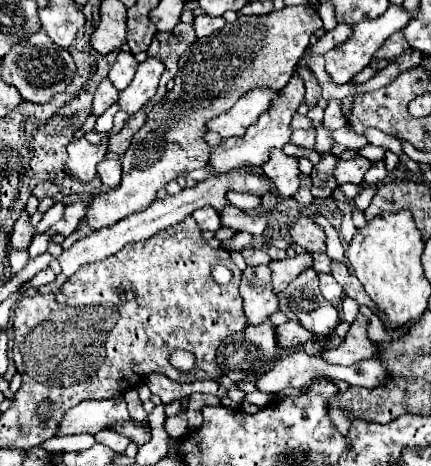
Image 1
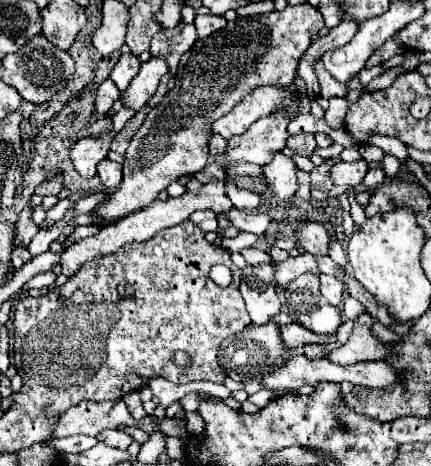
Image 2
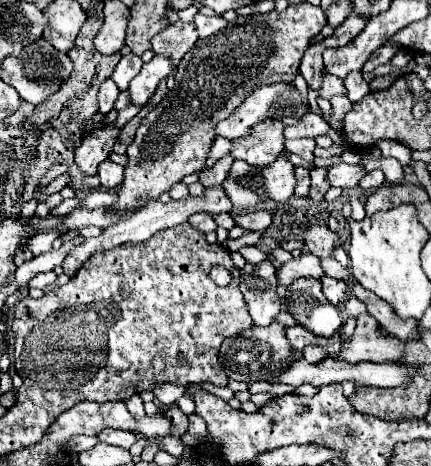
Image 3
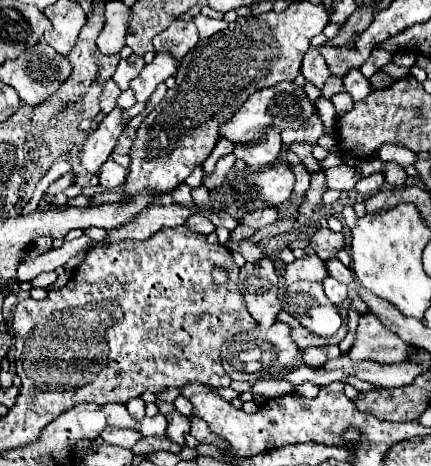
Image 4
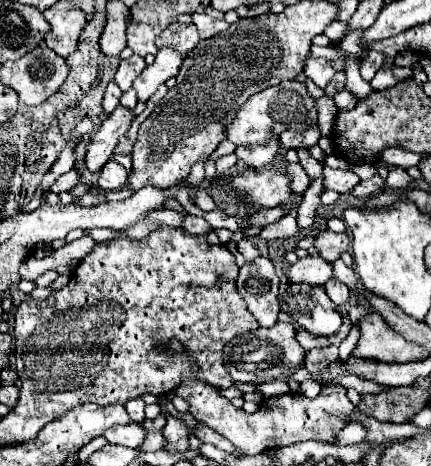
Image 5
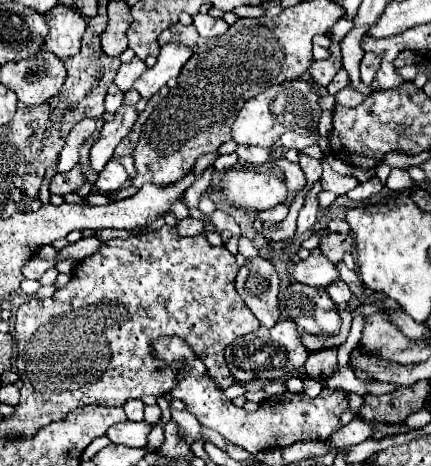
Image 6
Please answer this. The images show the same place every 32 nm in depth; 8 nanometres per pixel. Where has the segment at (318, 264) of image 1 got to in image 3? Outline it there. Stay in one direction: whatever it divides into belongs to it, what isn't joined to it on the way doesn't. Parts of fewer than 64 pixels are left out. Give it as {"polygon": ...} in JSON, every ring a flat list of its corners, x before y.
{"polygon":[[320,258,320,266,324,270,326,276,332,276,332,278,338,278,338,280,350,280,350,274,344,266,340,266,334,258]]}

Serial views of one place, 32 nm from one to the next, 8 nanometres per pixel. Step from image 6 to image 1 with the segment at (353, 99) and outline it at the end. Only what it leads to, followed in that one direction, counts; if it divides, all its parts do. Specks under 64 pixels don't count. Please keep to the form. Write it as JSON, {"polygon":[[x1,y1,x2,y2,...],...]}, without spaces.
{"polygon":[[330,100,328,102,328,108,324,110,324,128,326,130,338,130,346,124,344,116,342,116,342,110,340,110,340,100]]}

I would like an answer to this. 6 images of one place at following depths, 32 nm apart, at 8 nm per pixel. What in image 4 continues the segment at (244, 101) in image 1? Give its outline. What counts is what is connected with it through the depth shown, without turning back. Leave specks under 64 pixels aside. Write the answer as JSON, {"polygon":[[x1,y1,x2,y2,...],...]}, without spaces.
{"polygon":[[280,82,276,86,268,86,268,88,262,88,262,90,256,90,254,94,250,94,248,100,240,106,240,110,234,112,234,116,228,122,218,126,218,132,220,132,220,136,228,138,230,142,250,142,250,140,258,140,260,130,268,124,272,124,280,130,298,128,312,114,314,114,314,106,306,98,306,92,300,90,294,82]]}

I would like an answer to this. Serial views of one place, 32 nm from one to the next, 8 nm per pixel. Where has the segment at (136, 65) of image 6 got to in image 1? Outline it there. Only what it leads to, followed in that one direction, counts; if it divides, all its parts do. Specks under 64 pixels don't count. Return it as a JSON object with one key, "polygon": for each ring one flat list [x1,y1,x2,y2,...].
{"polygon":[[120,52,116,62,112,64,110,72,108,72,108,80,118,88,118,90,124,90,130,82,132,82,132,76,136,72,136,58,128,52]]}

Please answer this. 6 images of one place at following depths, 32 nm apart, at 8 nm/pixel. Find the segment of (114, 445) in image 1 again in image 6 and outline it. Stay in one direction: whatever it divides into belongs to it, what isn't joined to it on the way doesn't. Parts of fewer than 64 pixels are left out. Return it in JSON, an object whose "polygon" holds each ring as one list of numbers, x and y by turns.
{"polygon":[[122,422,122,424,114,424,112,428,108,428,106,438,112,444,142,448,142,446,146,446,148,434,150,434,148,422]]}

